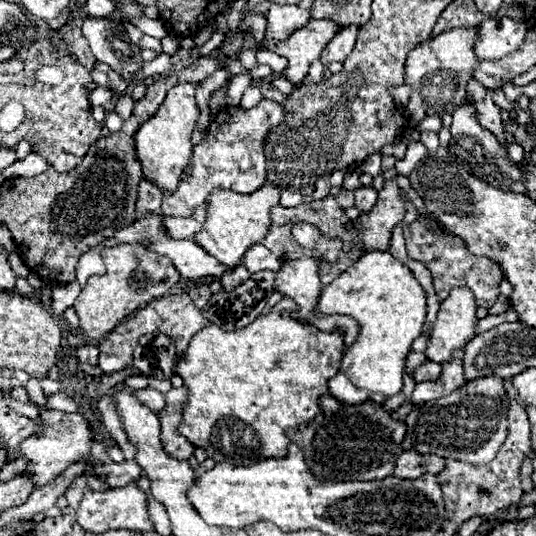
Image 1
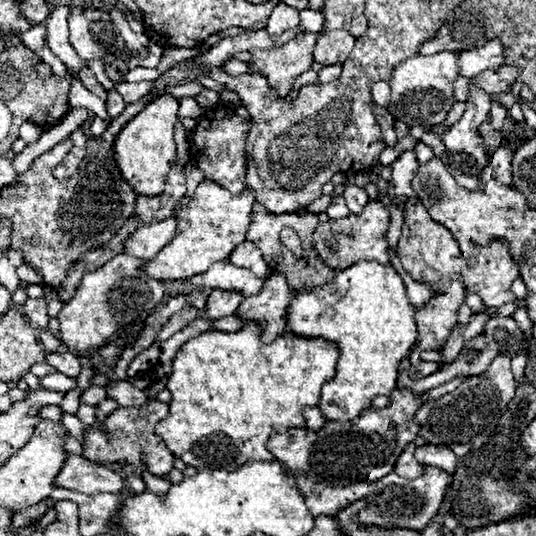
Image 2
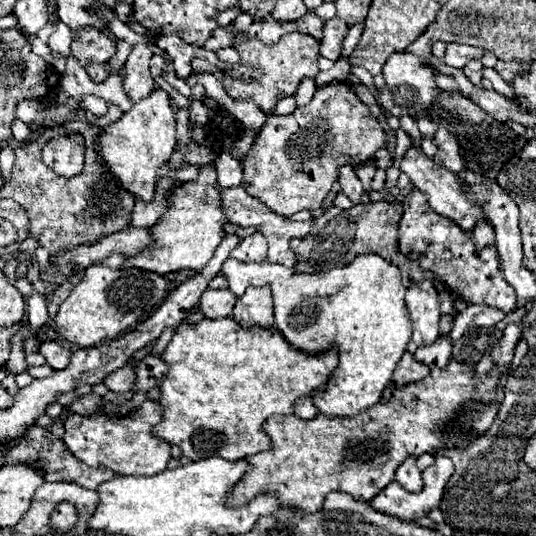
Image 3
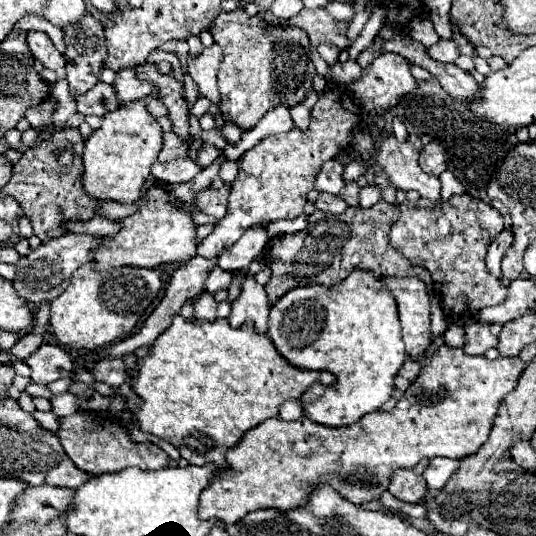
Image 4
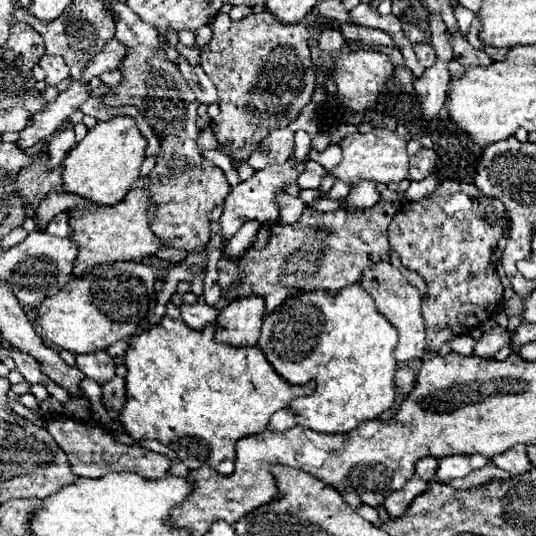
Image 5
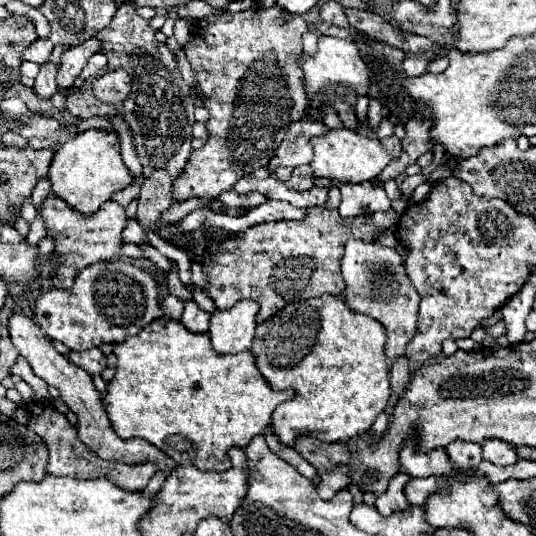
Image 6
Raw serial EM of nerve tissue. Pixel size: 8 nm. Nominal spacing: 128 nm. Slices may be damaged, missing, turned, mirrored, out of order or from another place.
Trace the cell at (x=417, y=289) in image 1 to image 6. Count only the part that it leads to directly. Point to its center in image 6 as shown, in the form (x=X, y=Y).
(x=335, y=359)

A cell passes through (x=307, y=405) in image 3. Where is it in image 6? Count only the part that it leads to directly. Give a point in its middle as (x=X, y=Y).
(x=283, y=522)

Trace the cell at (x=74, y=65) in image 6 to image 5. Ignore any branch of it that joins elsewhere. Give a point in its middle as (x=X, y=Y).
(x=111, y=58)

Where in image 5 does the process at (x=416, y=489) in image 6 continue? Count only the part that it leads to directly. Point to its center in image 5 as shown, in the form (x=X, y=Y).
(x=489, y=473)

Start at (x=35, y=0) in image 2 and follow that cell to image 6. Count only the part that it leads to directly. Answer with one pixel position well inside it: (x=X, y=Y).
(x=46, y=87)

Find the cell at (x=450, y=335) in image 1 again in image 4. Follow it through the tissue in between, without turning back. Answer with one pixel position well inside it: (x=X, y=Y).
(x=412, y=298)

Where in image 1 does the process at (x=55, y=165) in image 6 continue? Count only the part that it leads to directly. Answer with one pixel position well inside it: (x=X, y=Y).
(x=163, y=146)

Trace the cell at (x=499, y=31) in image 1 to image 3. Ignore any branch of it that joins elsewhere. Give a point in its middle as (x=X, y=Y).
(x=455, y=55)

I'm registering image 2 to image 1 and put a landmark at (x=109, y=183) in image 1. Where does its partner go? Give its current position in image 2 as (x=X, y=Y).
(x=102, y=189)

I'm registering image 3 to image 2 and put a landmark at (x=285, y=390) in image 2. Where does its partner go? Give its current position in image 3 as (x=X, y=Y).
(x=287, y=379)

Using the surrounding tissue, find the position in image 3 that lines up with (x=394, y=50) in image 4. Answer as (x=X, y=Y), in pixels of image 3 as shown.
(x=394, y=51)

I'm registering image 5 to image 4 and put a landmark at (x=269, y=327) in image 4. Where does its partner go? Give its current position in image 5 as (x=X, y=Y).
(x=268, y=328)

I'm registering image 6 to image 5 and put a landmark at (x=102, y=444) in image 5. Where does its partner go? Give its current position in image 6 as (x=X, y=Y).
(x=97, y=442)

